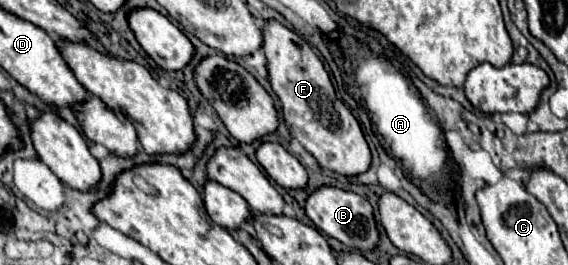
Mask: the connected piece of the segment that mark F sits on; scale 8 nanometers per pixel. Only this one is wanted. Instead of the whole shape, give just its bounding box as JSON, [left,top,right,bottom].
[262,18,372,176]

